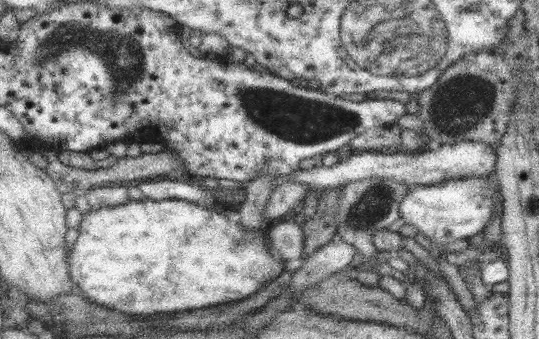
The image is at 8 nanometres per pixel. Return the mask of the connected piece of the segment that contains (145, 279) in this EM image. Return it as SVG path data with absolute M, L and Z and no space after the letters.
M150 199L130 200L114 207L100 207L88 211L82 216L82 221L75 233L76 239L67 253L68 277L70 282L80 289L90 303L104 305L108 309L114 309L120 313L144 313L144 316L171 314L178 311L200 309L211 305L218 305L228 301L238 301L252 295L256 289L260 289L264 283L276 279L282 270L291 270L278 255L275 249L270 248L270 239L267 239L266 229L262 226L258 230L244 230L238 223L230 222L224 217L221 208L205 206L201 203L184 201L180 199L164 199L152 201Z

